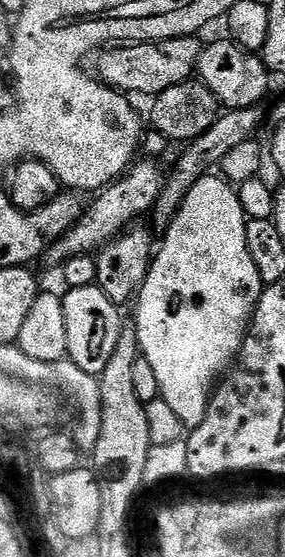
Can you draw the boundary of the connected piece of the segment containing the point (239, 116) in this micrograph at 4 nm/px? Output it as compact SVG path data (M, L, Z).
M252 106L251 108L222 113L217 122L211 124L211 128L207 128L207 132L203 132L203 136L199 136L194 142L190 142L184 147L185 155L178 160L173 175L170 178L168 175L161 191L161 199L158 200L151 214L151 218L154 218L161 225L161 228L168 227L169 223L172 222L173 217L177 215L178 208L183 204L187 192L208 171L205 170L208 166L220 167L222 160L227 156L227 152L239 148L239 144L250 141L254 137L253 133L265 122L263 111L261 106Z

